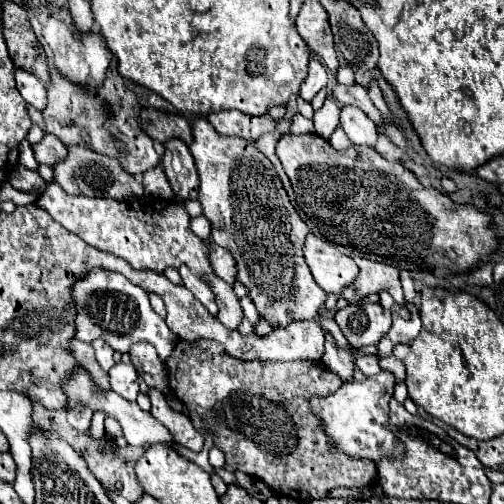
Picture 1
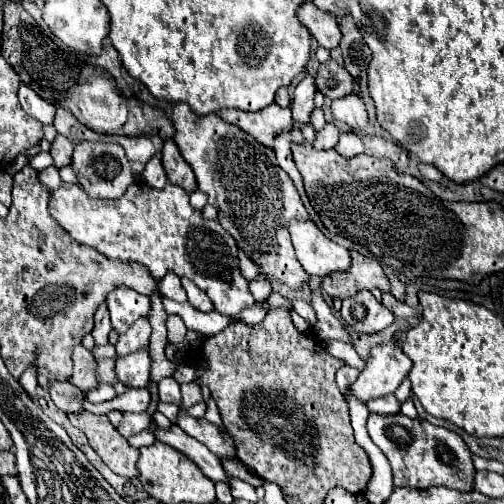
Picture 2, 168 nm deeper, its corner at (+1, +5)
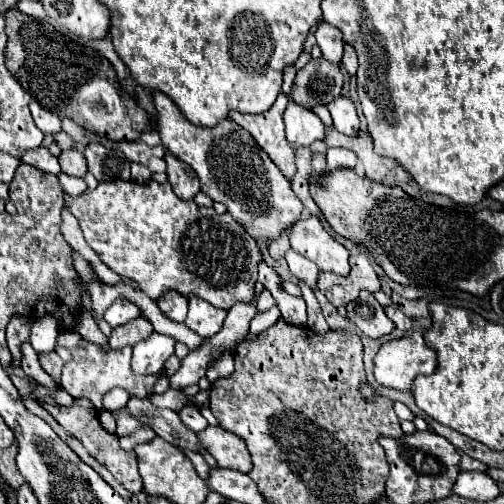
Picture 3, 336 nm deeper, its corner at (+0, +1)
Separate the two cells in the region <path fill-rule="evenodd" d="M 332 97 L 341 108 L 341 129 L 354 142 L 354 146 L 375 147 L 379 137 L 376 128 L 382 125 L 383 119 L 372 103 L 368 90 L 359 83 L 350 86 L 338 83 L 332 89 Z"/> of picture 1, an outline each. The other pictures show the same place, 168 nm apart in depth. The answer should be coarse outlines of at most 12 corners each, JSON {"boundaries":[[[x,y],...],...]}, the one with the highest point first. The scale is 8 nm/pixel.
{"boundaries":[[[359,83],[332,89],[339,106],[362,109],[370,120],[382,125],[380,111],[368,90]],[[341,106],[340,126],[354,146],[375,147],[377,124]]]}

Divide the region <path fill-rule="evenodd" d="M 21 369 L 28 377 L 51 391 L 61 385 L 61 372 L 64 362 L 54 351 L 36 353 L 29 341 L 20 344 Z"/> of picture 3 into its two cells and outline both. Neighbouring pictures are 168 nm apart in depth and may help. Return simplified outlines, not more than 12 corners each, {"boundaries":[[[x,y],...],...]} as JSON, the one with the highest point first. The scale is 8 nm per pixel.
{"boundaries":[[[29,341],[20,344],[21,369],[51,391],[60,385],[43,373]],[[54,351],[38,353],[43,373],[61,385],[64,362]]]}

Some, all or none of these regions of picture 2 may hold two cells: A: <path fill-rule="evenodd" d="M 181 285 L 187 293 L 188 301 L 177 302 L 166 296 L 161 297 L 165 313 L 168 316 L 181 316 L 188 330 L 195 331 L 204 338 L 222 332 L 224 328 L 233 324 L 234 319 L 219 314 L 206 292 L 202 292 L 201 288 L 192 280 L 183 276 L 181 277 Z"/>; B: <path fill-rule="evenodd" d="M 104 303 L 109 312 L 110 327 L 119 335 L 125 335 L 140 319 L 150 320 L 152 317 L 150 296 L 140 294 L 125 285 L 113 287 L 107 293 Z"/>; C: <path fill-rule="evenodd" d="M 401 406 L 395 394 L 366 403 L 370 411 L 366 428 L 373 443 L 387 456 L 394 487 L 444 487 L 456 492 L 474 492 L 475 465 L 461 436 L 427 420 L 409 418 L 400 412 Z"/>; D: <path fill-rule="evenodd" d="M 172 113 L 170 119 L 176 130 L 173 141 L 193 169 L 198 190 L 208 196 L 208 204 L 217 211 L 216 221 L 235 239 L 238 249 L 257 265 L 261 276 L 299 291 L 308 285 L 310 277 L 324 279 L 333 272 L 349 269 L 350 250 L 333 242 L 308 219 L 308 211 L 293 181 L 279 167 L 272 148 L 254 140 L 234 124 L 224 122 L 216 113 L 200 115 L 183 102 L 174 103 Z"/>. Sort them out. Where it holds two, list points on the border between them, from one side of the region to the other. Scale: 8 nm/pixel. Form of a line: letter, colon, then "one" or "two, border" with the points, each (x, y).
A: two, border (187, 301), (201, 311), (214, 310)
B: one
C: two, border (399, 411), (385, 414), (370, 412)
D: two, border (307, 219), (295, 219), (288, 226), (288, 232), (295, 257), (310, 276)

